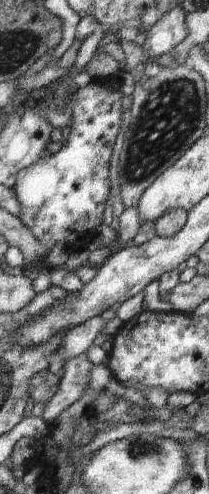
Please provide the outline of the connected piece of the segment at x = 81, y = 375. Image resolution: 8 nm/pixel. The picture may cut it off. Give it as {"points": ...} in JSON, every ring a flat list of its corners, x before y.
{"points":[[83,352,77,357,65,362,60,373,60,386,57,393,46,401,43,418,47,423,53,423,69,403,77,401,82,395,87,383,90,381,90,371,93,364]]}

